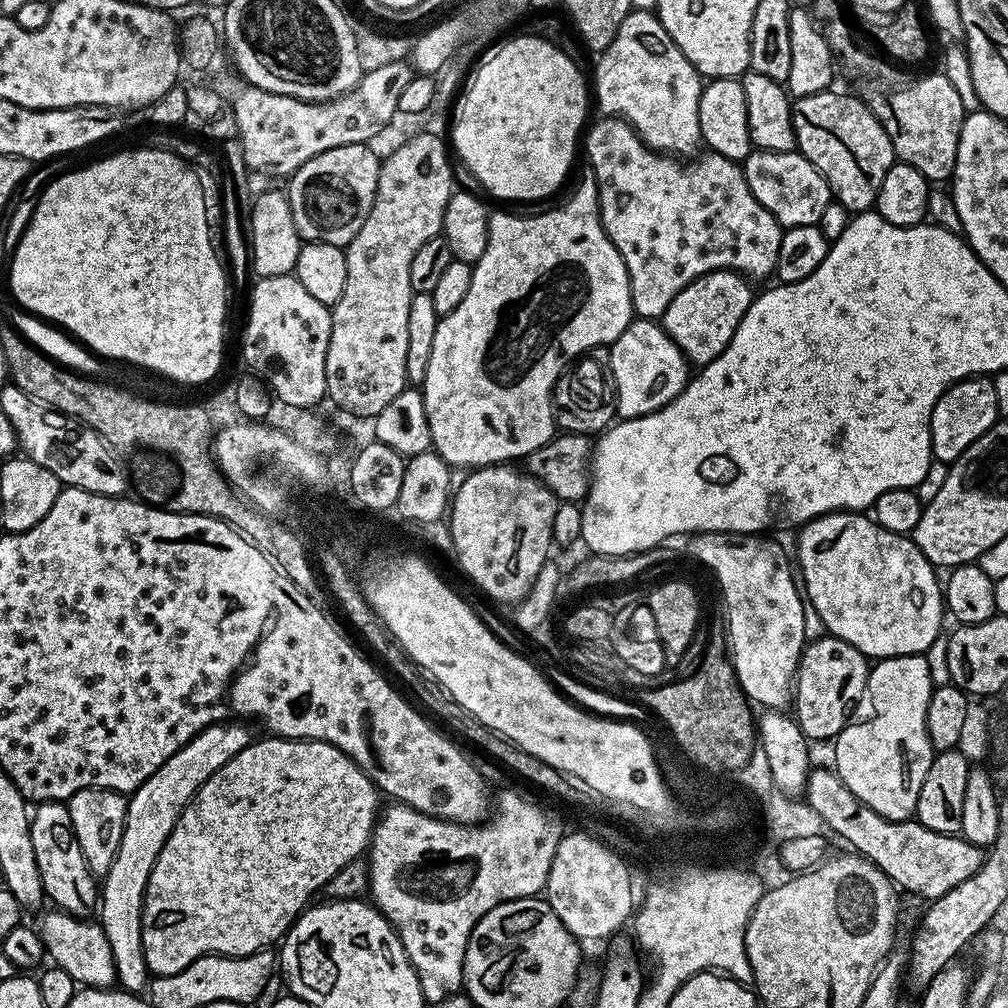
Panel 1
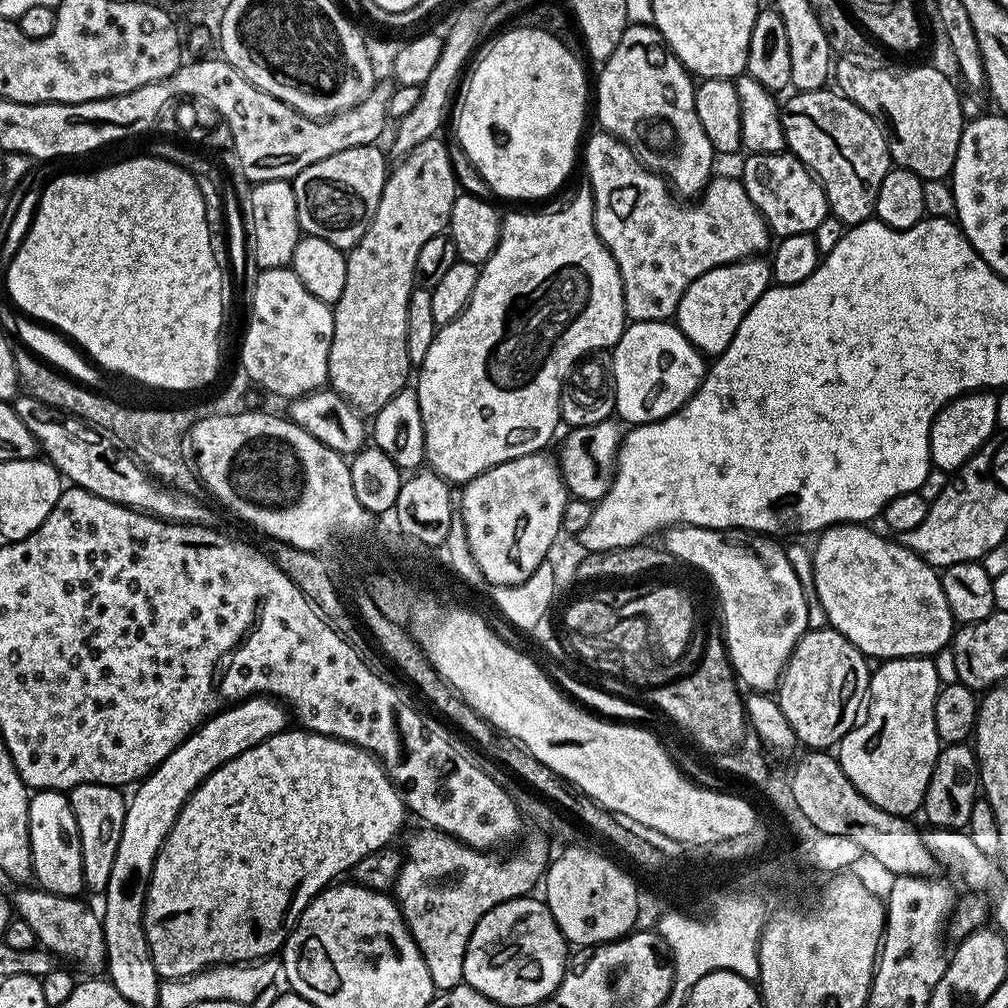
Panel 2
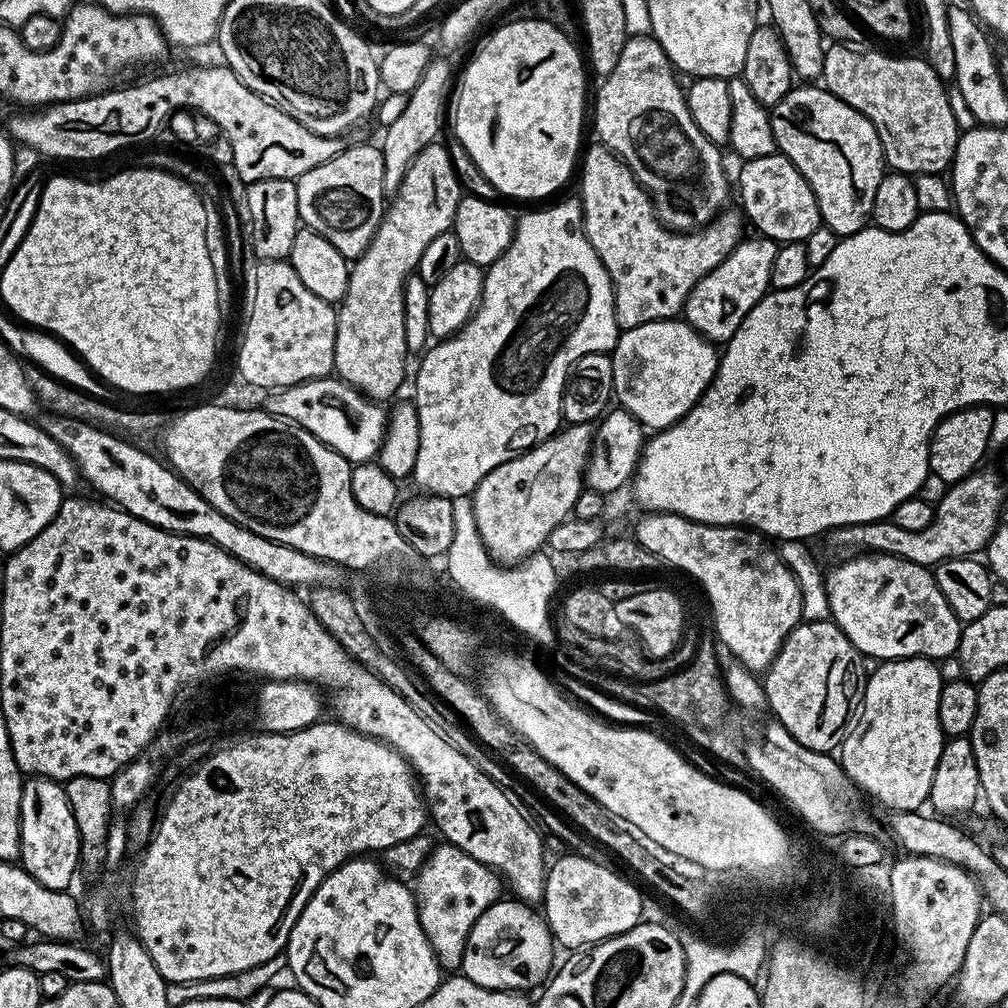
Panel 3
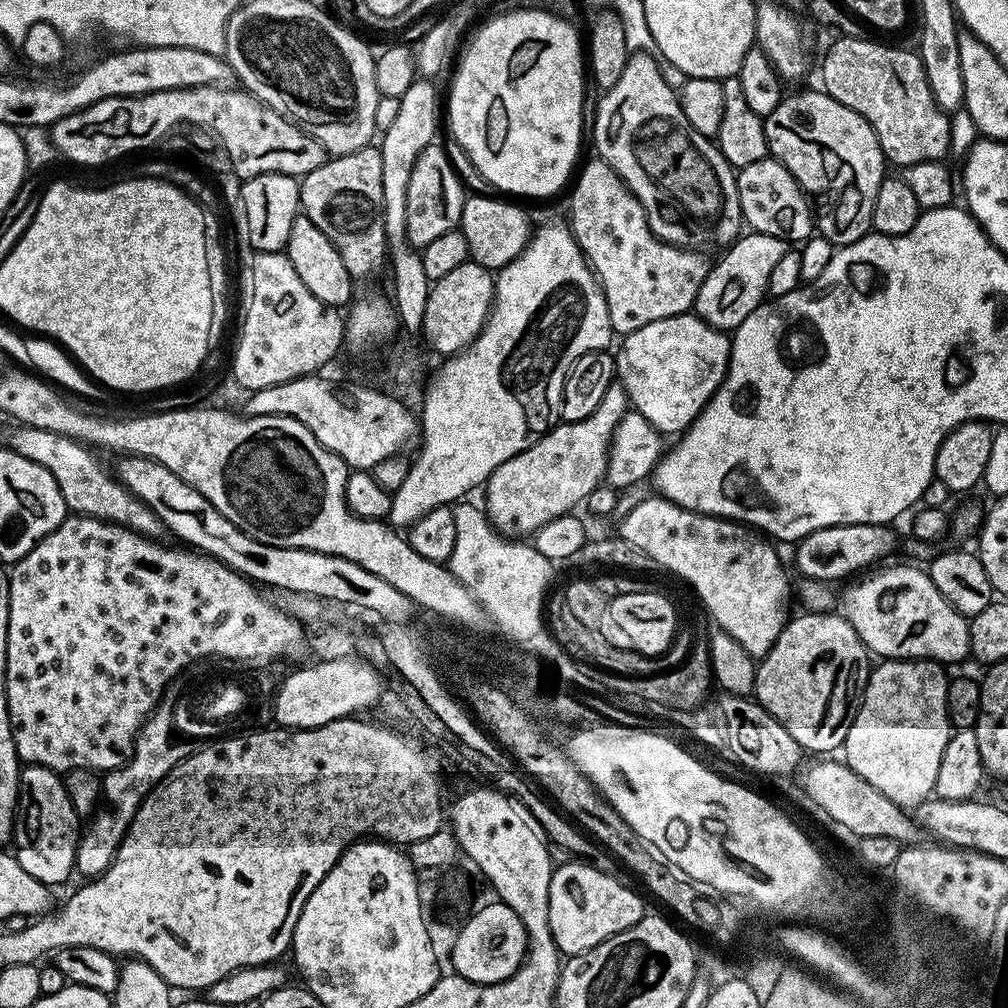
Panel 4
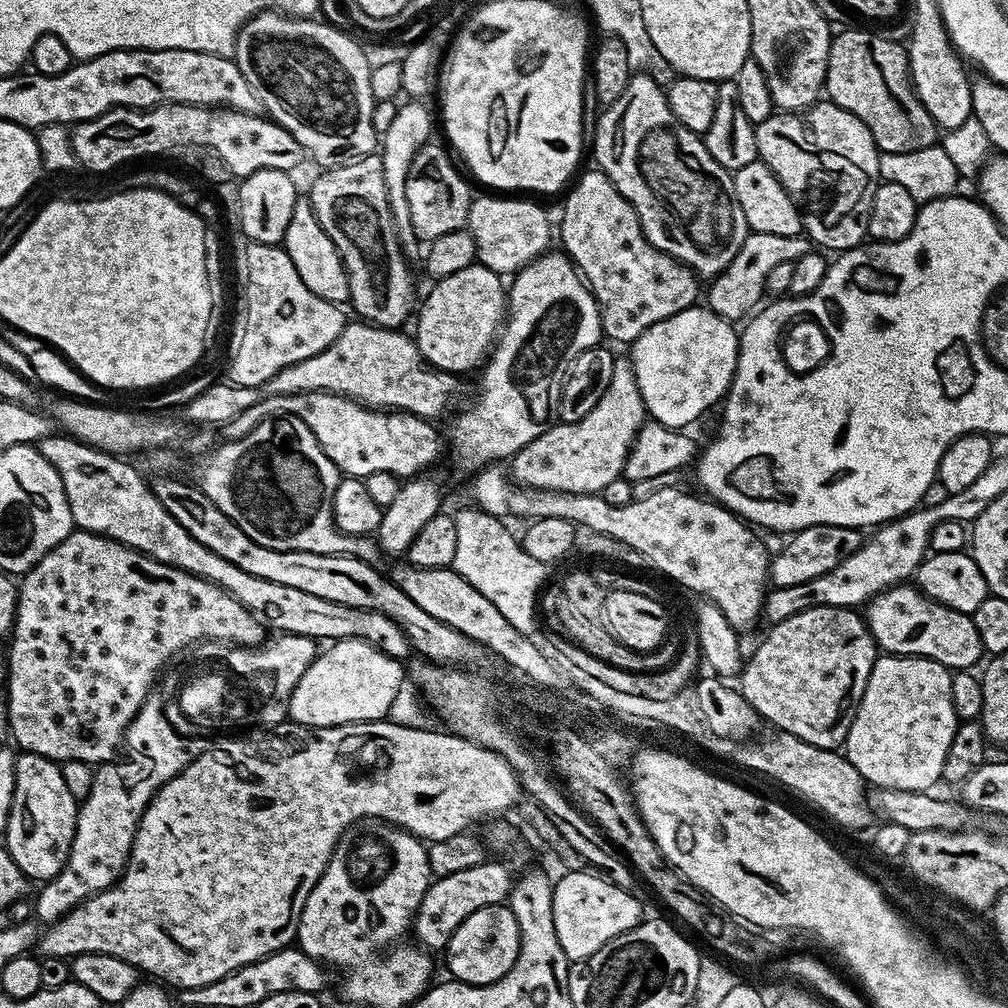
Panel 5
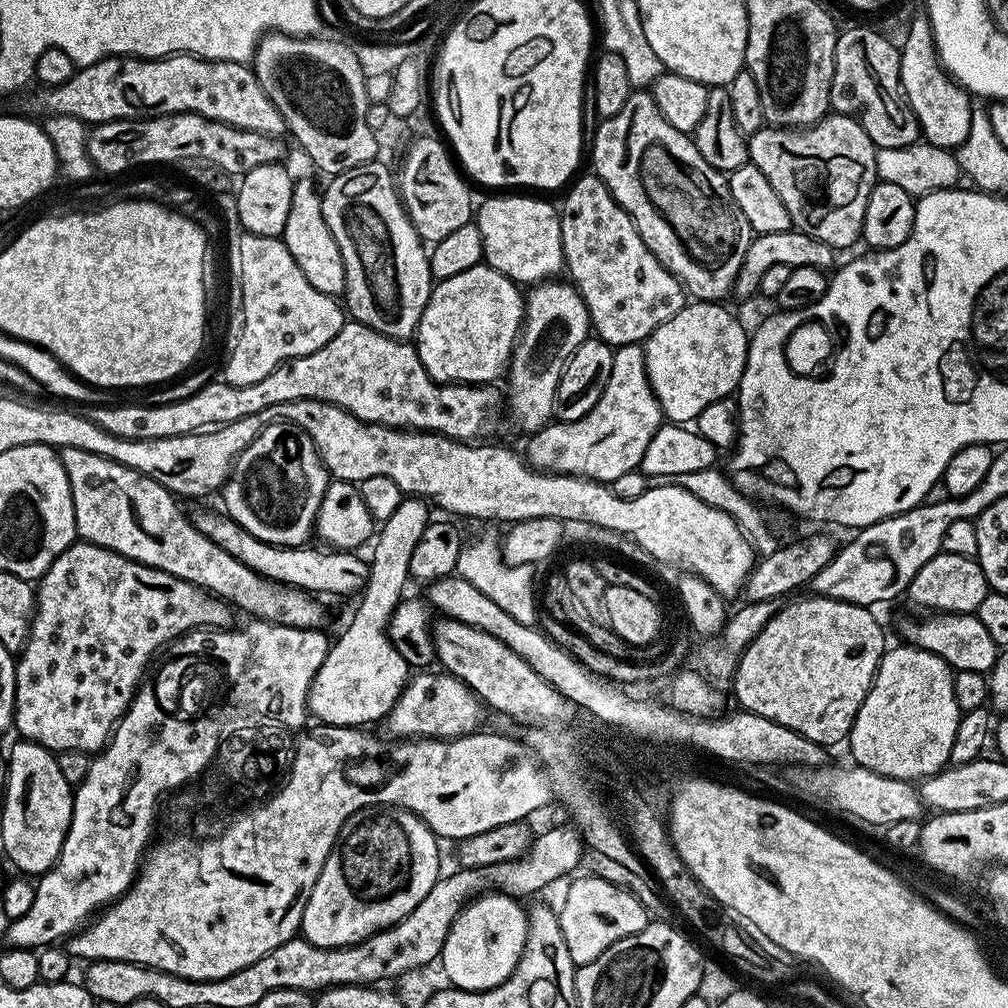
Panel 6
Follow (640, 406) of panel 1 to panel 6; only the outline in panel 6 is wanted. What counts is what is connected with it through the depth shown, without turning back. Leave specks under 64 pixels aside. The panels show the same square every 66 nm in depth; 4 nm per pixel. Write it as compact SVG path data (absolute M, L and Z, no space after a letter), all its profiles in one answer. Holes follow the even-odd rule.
M698 300L685 303L684 308L678 310L678 314L674 314L674 318L670 318L670 322L662 322L662 326L658 326L658 330L654 330L654 334L650 334L647 340L643 341L642 347L644 357L646 358L646 374L648 375L648 381L654 390L654 394L658 398L661 413L673 424L679 424L681 426L691 425L698 418L698 414L702 414L702 410L706 410L706 406L710 406L710 402L729 399L740 386L740 379L744 373L746 358L748 357L750 332L749 329L744 329L743 322L740 321L730 309L723 308L724 306L723 303L713 302L711 300Z

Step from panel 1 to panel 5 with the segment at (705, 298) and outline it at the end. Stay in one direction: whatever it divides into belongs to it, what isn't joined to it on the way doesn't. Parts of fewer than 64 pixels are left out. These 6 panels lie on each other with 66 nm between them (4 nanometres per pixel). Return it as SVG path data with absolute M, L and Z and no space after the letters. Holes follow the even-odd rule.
M749 231L746 242L742 250L738 250L734 262L730 262L730 266L726 266L726 270L718 273L709 283L712 285L708 288L707 307L727 320L743 321L761 303L760 296L765 295L764 283L770 270L774 270L774 266L782 262L794 262L809 251L810 241L807 235L783 236L782 234L762 234Z

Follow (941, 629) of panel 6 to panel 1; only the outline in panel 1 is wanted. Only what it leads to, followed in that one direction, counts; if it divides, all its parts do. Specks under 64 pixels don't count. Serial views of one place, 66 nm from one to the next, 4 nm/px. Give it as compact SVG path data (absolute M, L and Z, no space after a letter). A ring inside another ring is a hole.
M863 511L828 512L825 516L819 516L808 521L807 524L799 529L799 532L800 537L796 540L796 556L794 552L794 560L798 565L799 579L802 581L802 592L806 597L807 603L817 612L821 622L824 623L825 629L831 635L837 636L838 639L844 640L848 644L853 644L859 652L863 652L865 657L868 658L919 656L927 653L935 640L941 639L940 627L944 624L944 616L946 620L946 605L942 584L939 579L936 581L937 569L920 553L918 546L912 541L911 535L886 530L876 523L871 515L865 514Z

